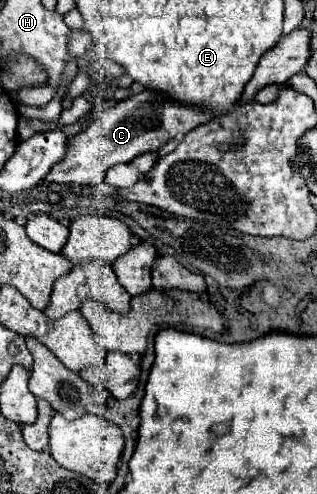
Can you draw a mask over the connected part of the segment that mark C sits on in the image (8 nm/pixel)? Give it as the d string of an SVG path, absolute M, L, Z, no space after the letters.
M141 91L133 97L119 101L115 107L103 111L85 131L69 137L69 147L45 181L53 183L75 183L75 185L99 185L105 181L107 171L119 163L131 163L143 153L157 151L177 133L189 133L191 129L213 119L213 113L203 113L201 109L187 109L159 97L153 91Z

